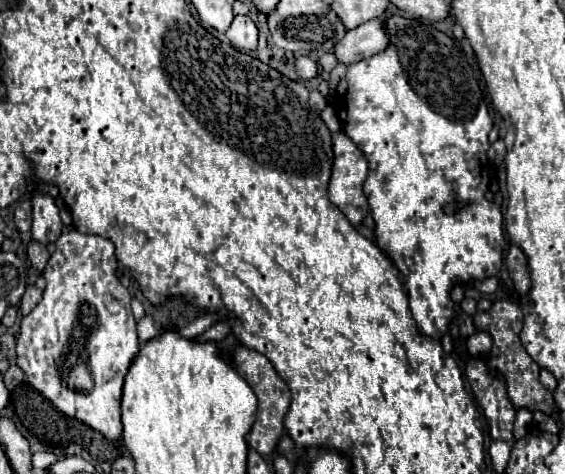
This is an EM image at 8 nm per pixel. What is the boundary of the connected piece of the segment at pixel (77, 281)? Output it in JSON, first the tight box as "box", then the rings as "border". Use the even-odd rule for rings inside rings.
{"box":[17,230,139,442],"border":[[[65,230],[57,240],[57,250],[51,254],[43,276],[47,280],[47,288],[43,290],[41,302],[33,308],[29,316],[21,320],[21,336],[17,340],[17,366],[25,372],[27,382],[39,390],[45,398],[53,402],[65,416],[77,418],[91,426],[93,430],[101,432],[107,440],[121,442],[121,388],[123,378],[139,352],[139,340],[135,330],[135,318],[131,312],[131,296],[127,288],[121,286],[115,268],[115,246],[107,238],[101,236],[87,236],[77,230]],[[85,364],[85,368],[91,372],[93,388],[81,390],[75,386],[73,368]]]}

